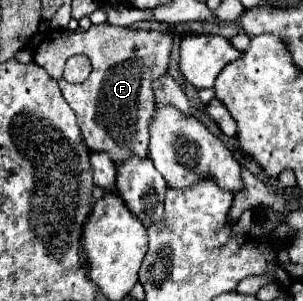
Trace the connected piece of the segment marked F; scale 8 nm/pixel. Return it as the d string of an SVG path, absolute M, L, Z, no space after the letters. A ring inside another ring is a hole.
M110 23L92 25L88 31L52 29L34 53L34 61L46 69L60 85L64 99L76 111L84 143L92 153L108 153L118 165L130 157L148 159L150 119L156 111L152 83L168 71L170 49L174 43L172 31L140 31L130 27L114 27ZM72 55L86 55L92 63L92 73L82 85L64 81L64 63Z

